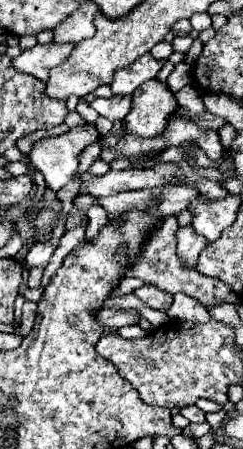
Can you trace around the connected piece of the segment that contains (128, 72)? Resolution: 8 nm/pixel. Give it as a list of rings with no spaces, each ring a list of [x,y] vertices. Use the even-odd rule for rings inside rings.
[[[146,53],[142,59],[132,63],[130,67],[124,67],[116,71],[114,83],[110,85],[114,95],[132,95],[136,87],[140,87],[144,81],[156,77],[156,73],[162,69],[164,61],[156,61],[150,53]]]

